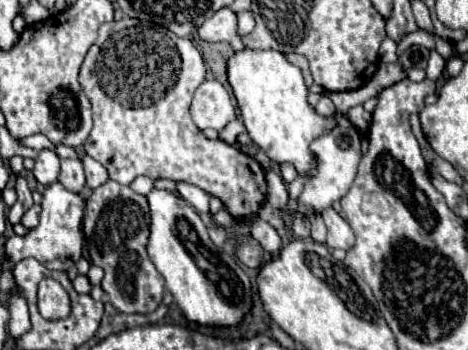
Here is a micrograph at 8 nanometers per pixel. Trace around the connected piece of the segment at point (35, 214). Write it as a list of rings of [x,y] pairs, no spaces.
[[[33,205],[33,207],[27,209],[25,215],[21,217],[21,225],[25,225],[27,229],[33,229],[33,227],[39,223],[39,213],[41,213],[41,207],[39,207],[39,205]]]

